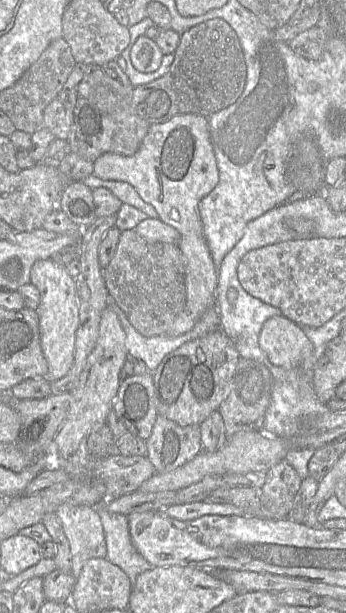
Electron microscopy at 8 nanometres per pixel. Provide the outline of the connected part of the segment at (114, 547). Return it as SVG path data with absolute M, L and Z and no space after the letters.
M106 500L99 505L99 514L105 536L106 558L121 568L133 585L138 575L153 566L133 545L127 517L109 511L105 503Z

